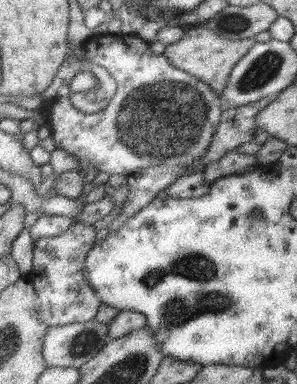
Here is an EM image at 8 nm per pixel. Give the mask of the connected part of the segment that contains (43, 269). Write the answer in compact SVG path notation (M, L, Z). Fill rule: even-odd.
M73 221L61 235L40 237L34 241L32 282L37 292L39 317L50 327L93 320L102 304L84 275L84 262L94 244L95 232L91 224Z

